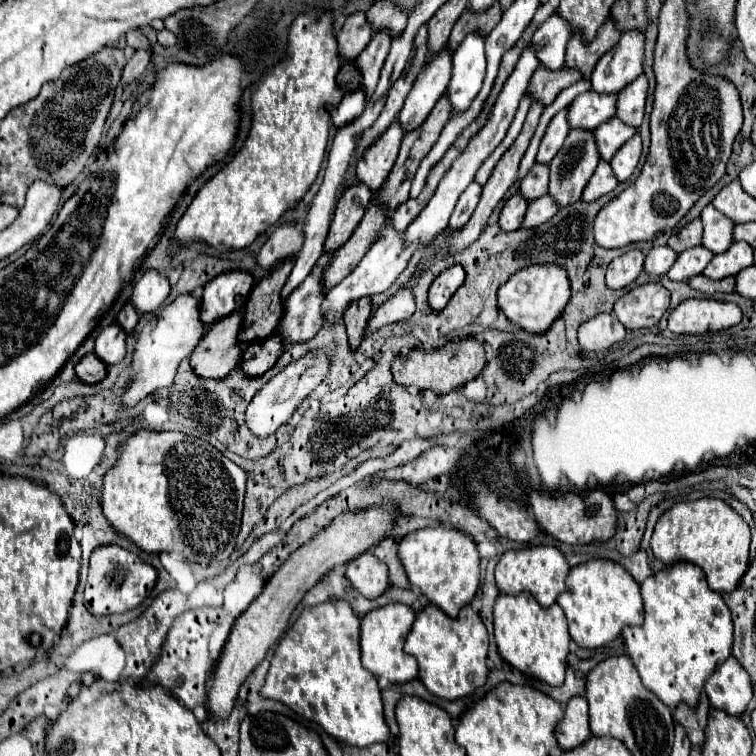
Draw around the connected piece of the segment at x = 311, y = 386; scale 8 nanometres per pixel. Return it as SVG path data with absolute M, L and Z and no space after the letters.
M315 350L303 356L301 360L289 364L281 374L273 376L247 406L247 426L251 428L251 432L257 434L259 438L273 434L281 424L285 424L293 416L299 404L303 404L305 396L309 396L309 392L315 390L325 380L329 370L331 370L331 356L327 356L327 350Z

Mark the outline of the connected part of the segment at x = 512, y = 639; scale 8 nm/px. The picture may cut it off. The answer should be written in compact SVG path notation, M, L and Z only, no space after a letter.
M529 592L521 594L501 594L493 608L495 622L495 640L499 654L513 668L521 670L527 676L539 678L549 686L561 686L567 670L567 654L569 654L569 632L563 610L553 604L543 608Z

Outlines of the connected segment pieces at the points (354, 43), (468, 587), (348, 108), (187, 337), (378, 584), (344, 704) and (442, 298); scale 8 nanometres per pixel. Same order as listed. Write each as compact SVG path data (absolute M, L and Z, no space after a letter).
M365 12L351 14L343 28L337 32L337 42L339 42L339 52L343 60L353 60L357 58L363 48L369 44L373 36L373 28L365 16Z
M445 526L411 532L399 544L399 560L407 572L411 586L451 618L457 618L459 608L469 604L479 588L479 554L475 542L469 540L469 536L463 532Z
M359 88L359 90L353 90L353 92L347 92L343 96L343 100L331 110L331 122L339 128L339 126L345 126L347 122L351 122L353 118L357 118L363 108L367 104L367 96L365 96L365 90Z
M181 294L157 314L153 324L149 322L141 330L139 340L135 344L135 356L133 356L133 362L131 362L133 382L129 384L127 392L123 394L123 404L125 406L137 404L147 394L151 394L159 388L165 388L173 382L177 366L185 358L189 358L189 352L193 352L193 348L197 348L197 340L201 340L201 336L205 336L205 332L209 332L209 324L201 324L199 308L201 308L201 298L199 296Z
M371 552L353 560L347 566L345 576L351 582L351 586L357 592L361 592L365 598L377 598L389 586L387 566L379 558L375 558Z
M341 598L305 608L287 628L275 648L261 696L287 704L349 746L365 748L389 738L377 678L359 660L359 616Z
M453 264L445 272L441 272L429 288L431 308L443 310L447 306L447 302L451 300L451 296L457 292L457 288L461 288L463 282L465 282L465 268L461 268L461 264Z

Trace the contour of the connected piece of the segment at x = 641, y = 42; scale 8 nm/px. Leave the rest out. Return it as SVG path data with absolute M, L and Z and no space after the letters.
M629 30L621 36L619 44L609 50L595 66L591 84L595 92L611 94L621 92L625 84L631 84L643 74L645 58L645 36L639 30Z

